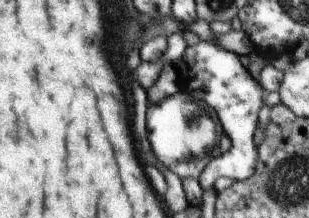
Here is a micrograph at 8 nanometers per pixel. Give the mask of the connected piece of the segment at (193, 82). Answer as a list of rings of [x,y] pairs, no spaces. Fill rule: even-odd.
[[[202,41],[189,46],[184,56],[176,61],[180,91],[187,92],[198,100],[205,100],[216,112],[223,128],[231,138],[231,149],[215,157],[207,164],[198,181],[202,190],[214,189],[219,178],[230,177],[233,181],[243,181],[254,172],[257,149],[254,146],[254,130],[258,110],[262,108],[265,92],[259,82],[248,73],[238,59],[238,55],[226,50],[214,41]]]

